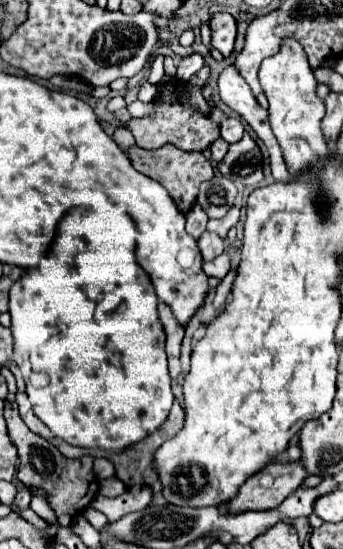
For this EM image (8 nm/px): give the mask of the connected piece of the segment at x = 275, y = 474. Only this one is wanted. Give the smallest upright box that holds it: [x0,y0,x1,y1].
[223,462,307,512]

